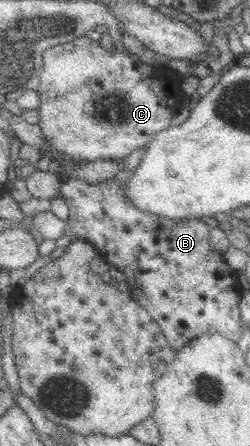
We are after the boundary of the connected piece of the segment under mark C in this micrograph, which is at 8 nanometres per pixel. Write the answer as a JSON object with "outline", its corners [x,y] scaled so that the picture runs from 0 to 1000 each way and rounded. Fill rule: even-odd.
{"outline":[[[348,83],[212,103],[176,119],[168,182],[152,197],[168,220],[152,283],[244,354],[292,363],[488,359],[540,336],[588,330],[628,303],[684,287],[692,260],[740,235],[740,211],[724,202],[736,173],[644,146],[576,143],[564,132],[508,114],[436,114]]]}

